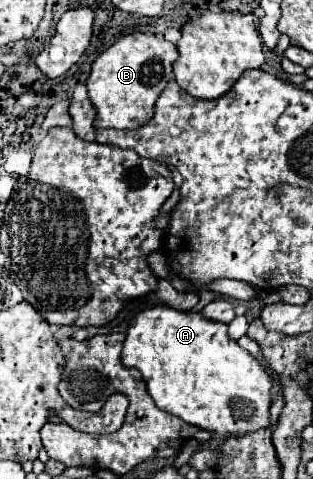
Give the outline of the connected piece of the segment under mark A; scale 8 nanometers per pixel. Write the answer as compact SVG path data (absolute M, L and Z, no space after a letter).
M155 305L151 309L139 311L127 329L127 339L123 343L123 365L141 371L147 391L159 409L183 419L189 425L215 431L219 435L245 435L255 429L269 425L269 405L271 405L271 377L259 365L255 357L243 351L237 341L227 333L229 325L221 321L211 321L203 313L179 311L167 305Z

